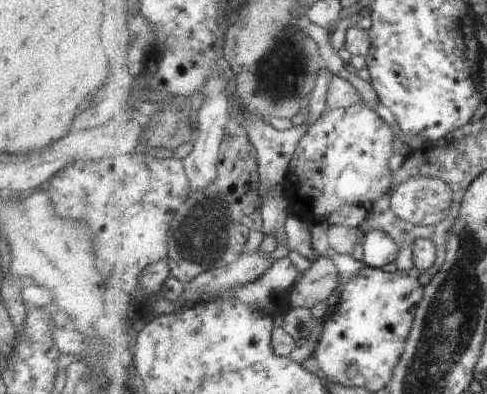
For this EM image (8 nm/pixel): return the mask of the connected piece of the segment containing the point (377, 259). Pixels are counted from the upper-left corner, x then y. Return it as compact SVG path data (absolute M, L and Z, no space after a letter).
M370 229L365 238L365 260L366 265L384 268L388 264L397 262L400 245L396 239L385 230Z

